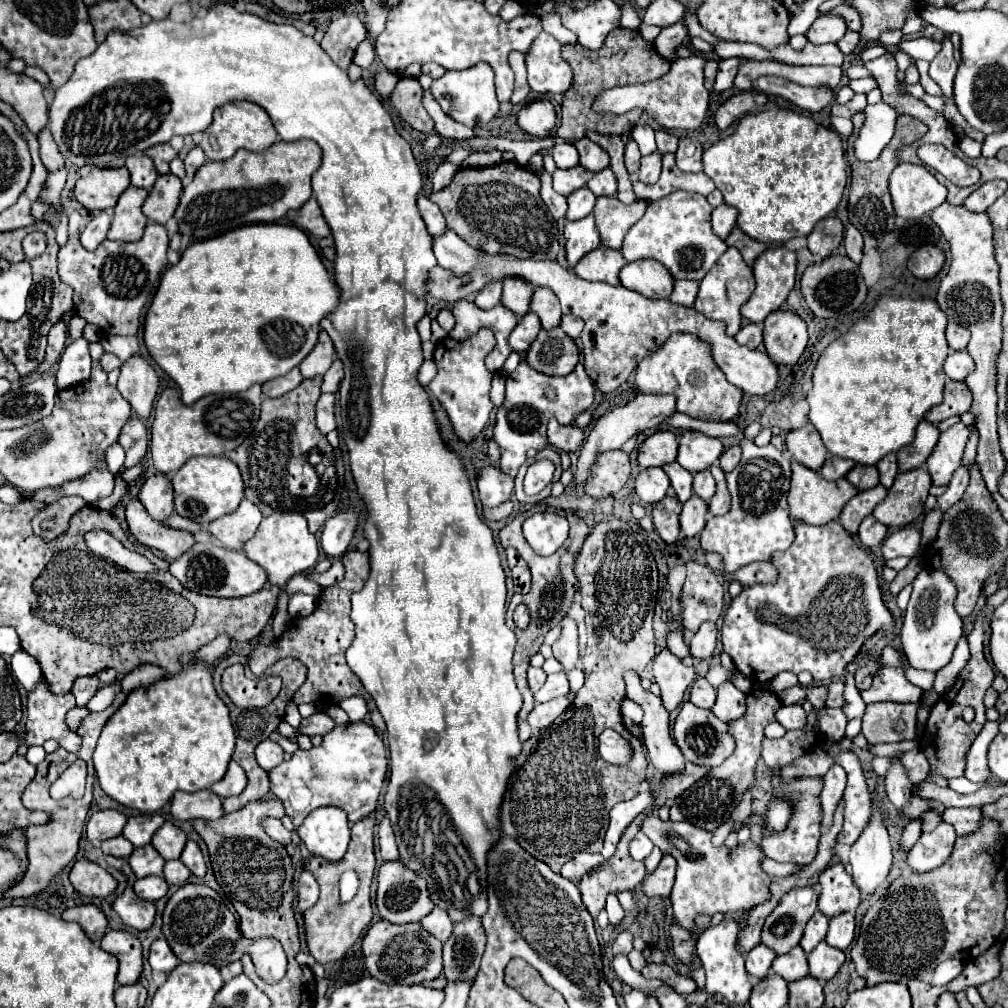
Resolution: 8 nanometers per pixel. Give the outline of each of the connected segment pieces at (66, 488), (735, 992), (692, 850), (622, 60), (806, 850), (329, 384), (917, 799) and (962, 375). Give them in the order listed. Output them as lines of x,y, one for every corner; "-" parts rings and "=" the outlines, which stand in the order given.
94,469
84,479
64,483
58,489
58,493
60,493
60,497
62,495
78,495
86,503
92,503
92,501
108,497
112,493
112,489
114,489
114,475
108,469
102,469
102,471
=
726,917
722,923
706,929
696,945
696,953
698,959
706,971
706,991
712,995
722,995
728,1003
732,1005
740,1005
744,1007
748,1003
750,991
752,991
752,983
750,977
744,969
744,959
742,955
736,951
736,943
738,943
738,921
734,917
=
648,813
646,819
640,825
640,831
662,851
662,853
670,853
678,867
676,867
676,883
670,895
672,907
674,907
674,919
682,925
682,927
692,927
694,925
694,917
698,913
706,913
706,915
714,915
716,911
720,913
740,913
746,911
748,907
754,907
758,903
764,903
770,897
768,885
772,881
772,877
768,877
762,869
760,869
760,859
764,857
760,847
752,841
748,841
746,845
738,845
736,849
728,849
728,847
720,847
714,849
710,839
712,833
700,827
694,827
692,823
664,823
656,813
=
624,27
614,29
598,51
586,51
580,45
564,45
562,57
568,61
568,65
574,71
574,83
564,93
562,123
558,127
558,137
564,137
564,139
582,139
586,129
592,129
598,133
608,133
608,135
628,133
638,123
638,119
642,115
641,109
637,108
623,115
600,114
592,111
592,99
596,95
600,95
600,91
606,91
610,87
648,83
652,79
666,75
670,69
670,61
660,57
656,53
656,49
652,47
652,43
644,41
638,31
630,31
=
772,777
772,785
776,789
776,795
786,795
794,801
794,815
786,827
784,833
780,835
772,835
772,833
764,833
762,835
762,849
764,855
778,861
778,863
796,863
796,865
808,865
812,863
814,855
816,855
816,847
820,841
820,821
822,821
822,809
820,809
820,789
822,789
822,779
796,779
790,781
786,785
776,783
776,777
=
336,359
332,363
332,367
324,373
324,383
322,383
322,391
324,393
336,393
340,387
340,381
344,379
344,369
342,369
342,361
=
913,793
909,805
902,810
902,813
915,819
919,818
926,811
928,811
928,800
=
950,351
944,363
944,373
952,381
964,381
974,371
974,361
968,351

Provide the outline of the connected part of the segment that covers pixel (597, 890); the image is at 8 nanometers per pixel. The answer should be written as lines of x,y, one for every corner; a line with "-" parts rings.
646,813
638,815
638,817
628,825
628,829
624,831
624,835
622,835
622,839
620,839
620,843
618,843
618,849
616,849
614,857
610,857
610,859
604,861
600,867
596,867
596,871
590,871
590,873
586,873
586,875
582,877
582,881
580,881
580,893
582,893
582,901
584,901
584,905
586,905
586,909
590,911
592,917
596,917
596,915
600,913
600,909
602,909
604,903
606,903
606,895
608,895
608,893
618,893
618,891
626,891
626,889
632,891
632,889
638,887
638,885
642,883
642,879
646,877
646,867
644,867
644,863
632,859
630,853
628,853
628,843
630,843
630,839
634,837
634,831
638,831
640,819
642,819
644,815
646,815

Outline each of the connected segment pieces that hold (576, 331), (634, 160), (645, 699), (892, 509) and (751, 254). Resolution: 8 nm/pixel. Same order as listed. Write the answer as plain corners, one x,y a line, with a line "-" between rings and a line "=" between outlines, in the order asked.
562,315
562,323
560,327
564,329
564,333
572,339
578,339
580,333
582,333
582,327
584,327
584,321
576,315
=
628,141
626,143
626,153
624,153
624,163
626,163
626,169
630,173
630,177
636,177
638,173
638,167
640,167
640,151
638,151
638,145
634,141
=
626,671
624,673
624,683
626,683
626,697
632,699
636,705
640,705
644,709
644,719
642,719
642,735
644,735
644,745
648,749
648,761
654,765
656,769
656,777
664,779
664,775
674,775
680,773
684,769
684,757
680,753
680,749
674,745
670,731
668,731
668,711
662,707
660,697
648,693
642,685
640,685
640,675
636,671
=
926,469
898,473
886,499
876,505
874,517
888,527
904,527
912,523
924,511
930,485
932,481
=
734,227
734,229
732,229
732,235
728,235
726,245
736,247
736,249
742,253
742,257
744,257
744,261
746,261
748,265
752,265
752,263
754,263
754,259
756,259
756,257
766,249
766,245
764,245
764,243
760,243
760,241
756,241
756,239
748,237
748,235
744,235
738,227

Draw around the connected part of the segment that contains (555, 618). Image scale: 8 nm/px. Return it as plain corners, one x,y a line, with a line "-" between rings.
520,515
520,517
512,519
510,523
506,523
506,525
500,529
500,543
502,543
502,547
504,547
504,545
516,547
518,553
522,555
522,559
528,563
530,573
532,573
532,587
530,587
530,591
522,597
522,603
524,603
524,605
528,607
528,611
530,611
530,625
528,625
528,629
520,631
520,629
514,625
514,621
510,619
510,617
512,617
512,611
514,611
514,607
516,607
518,603
512,601
512,603
510,603
510,609
508,609
508,615
506,615
506,623
508,623
510,629
514,629
516,639
518,639
516,651
514,651
514,677
516,677
518,689
520,689
520,693
522,693
522,697
524,697
524,705
522,705
522,709
520,709
520,713
518,713
518,733
520,733
520,741
526,741
526,739
530,737
530,725
528,725
526,717
528,717
528,713
530,713
532,707
534,707
534,697
532,697
532,691
530,691
530,687
528,687
528,683
526,683
526,669
528,669
528,665
530,665
530,657
532,657
534,653
538,653
538,649
540,649
540,645
542,645
542,641
544,641
544,635
550,631
552,625
558,625
560,619
564,619
564,615
568,613
570,605
574,603
574,595
578,593
578,579
576,579
576,575
574,575
574,559
576,559
580,547
584,545
582,541
590,535
590,527
586,525
586,521
584,521
582,517
578,517
578,515
566,515
566,517
570,519
570,535
568,535
568,539
564,541
564,545
562,545
554,555
550,555
550,557
540,557
540,555
536,555
536,553
532,551
532,547
526,543
526,539
524,539
524,535
522,535
522,523
524,523
526,515

